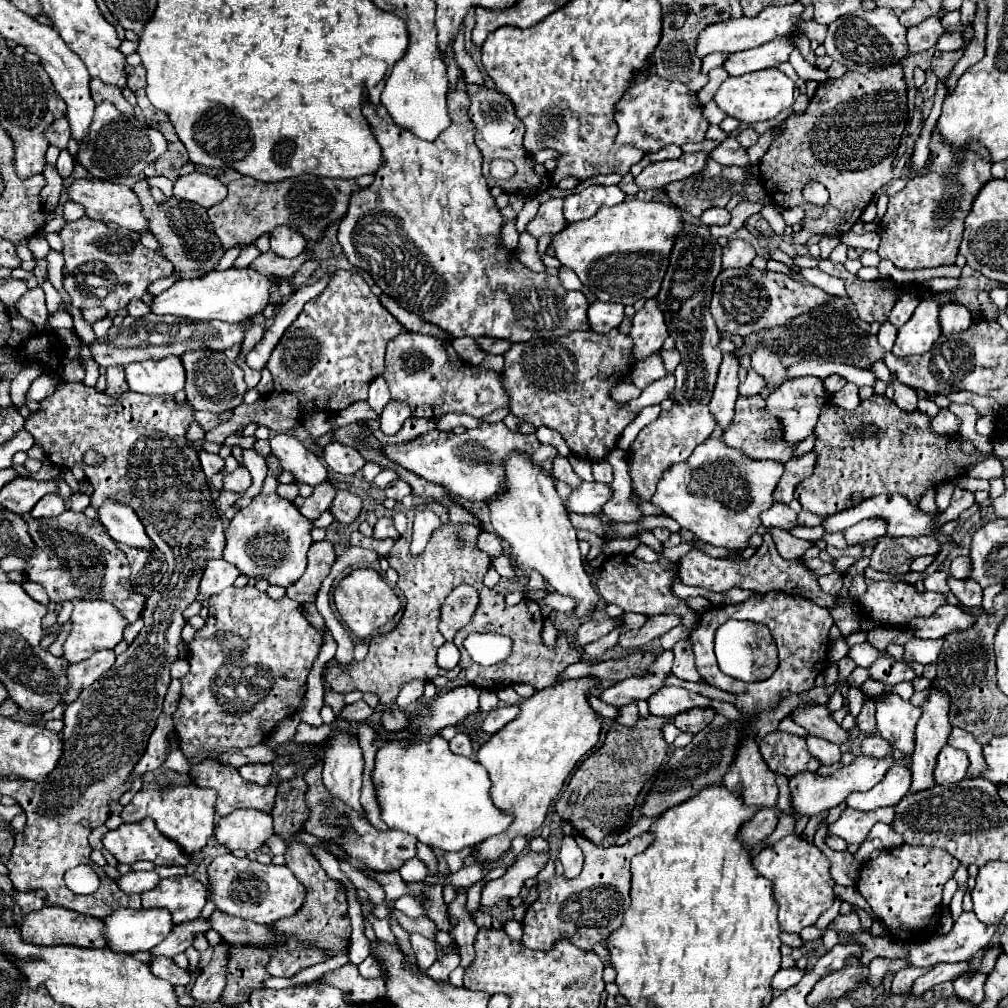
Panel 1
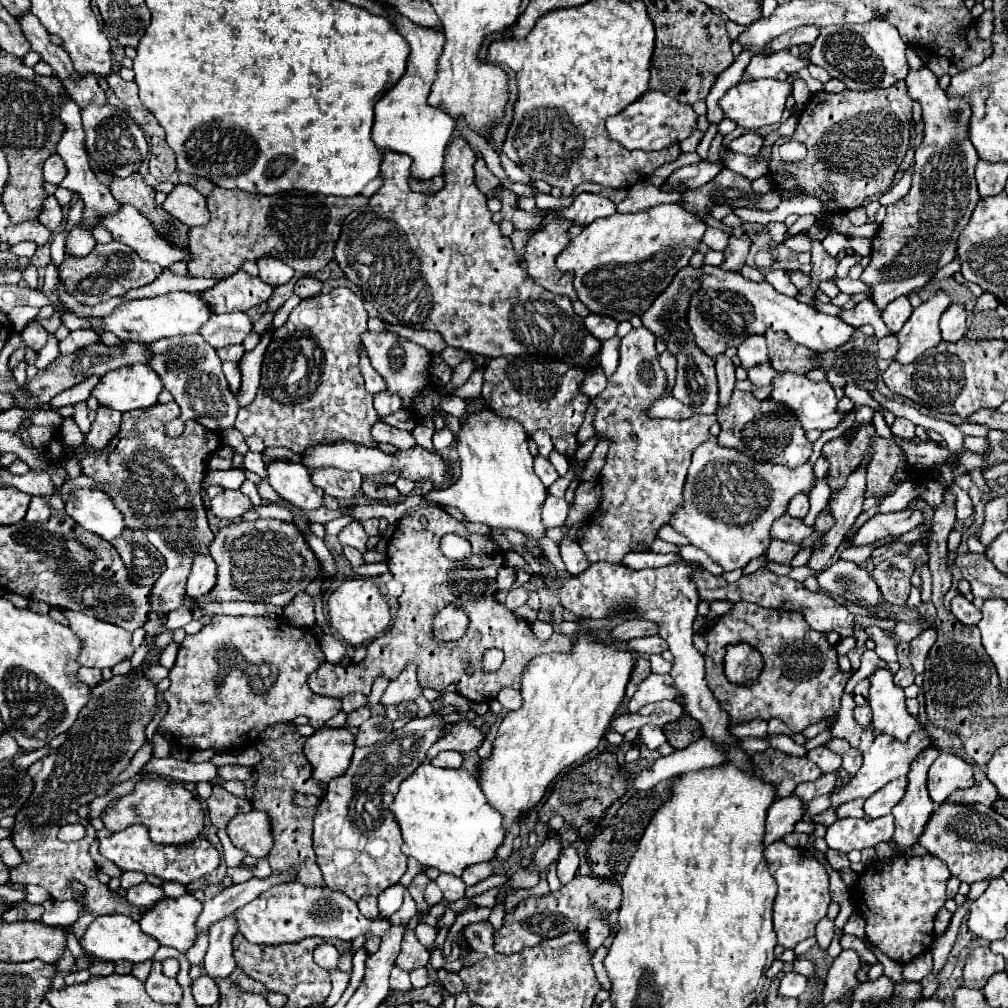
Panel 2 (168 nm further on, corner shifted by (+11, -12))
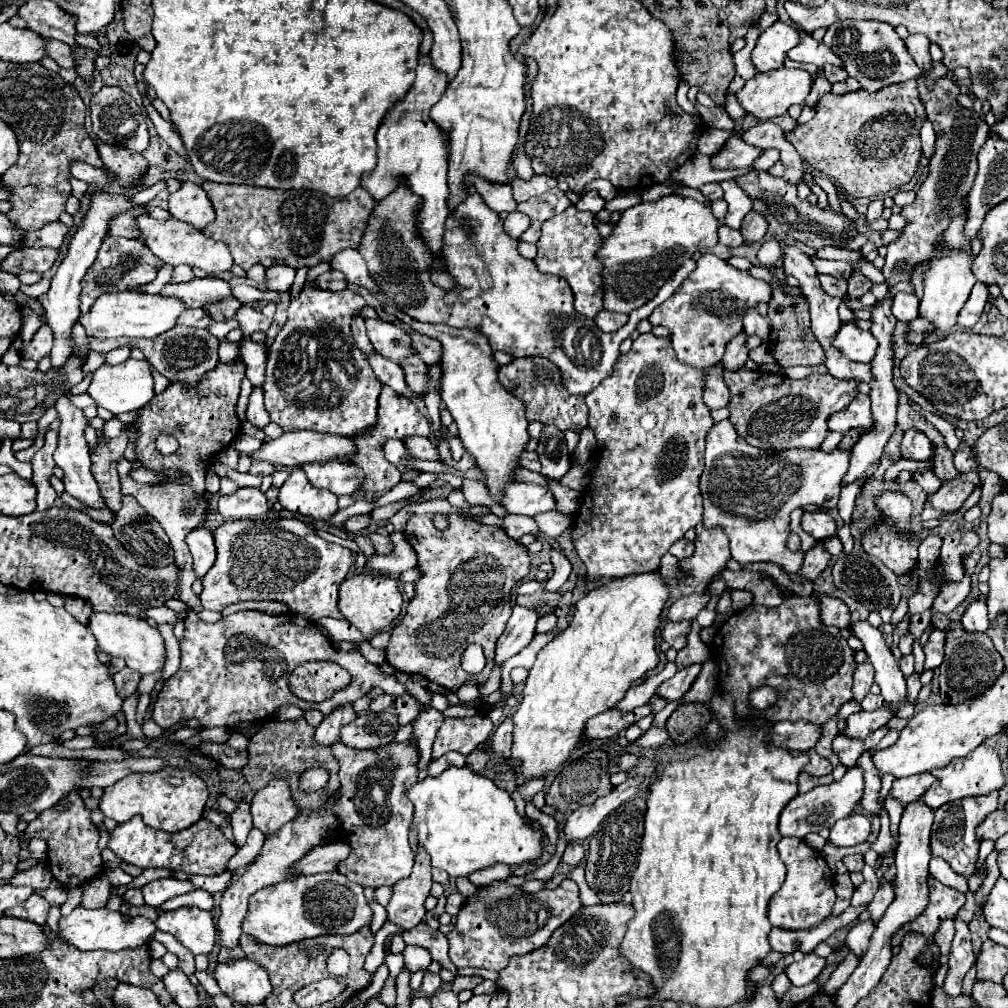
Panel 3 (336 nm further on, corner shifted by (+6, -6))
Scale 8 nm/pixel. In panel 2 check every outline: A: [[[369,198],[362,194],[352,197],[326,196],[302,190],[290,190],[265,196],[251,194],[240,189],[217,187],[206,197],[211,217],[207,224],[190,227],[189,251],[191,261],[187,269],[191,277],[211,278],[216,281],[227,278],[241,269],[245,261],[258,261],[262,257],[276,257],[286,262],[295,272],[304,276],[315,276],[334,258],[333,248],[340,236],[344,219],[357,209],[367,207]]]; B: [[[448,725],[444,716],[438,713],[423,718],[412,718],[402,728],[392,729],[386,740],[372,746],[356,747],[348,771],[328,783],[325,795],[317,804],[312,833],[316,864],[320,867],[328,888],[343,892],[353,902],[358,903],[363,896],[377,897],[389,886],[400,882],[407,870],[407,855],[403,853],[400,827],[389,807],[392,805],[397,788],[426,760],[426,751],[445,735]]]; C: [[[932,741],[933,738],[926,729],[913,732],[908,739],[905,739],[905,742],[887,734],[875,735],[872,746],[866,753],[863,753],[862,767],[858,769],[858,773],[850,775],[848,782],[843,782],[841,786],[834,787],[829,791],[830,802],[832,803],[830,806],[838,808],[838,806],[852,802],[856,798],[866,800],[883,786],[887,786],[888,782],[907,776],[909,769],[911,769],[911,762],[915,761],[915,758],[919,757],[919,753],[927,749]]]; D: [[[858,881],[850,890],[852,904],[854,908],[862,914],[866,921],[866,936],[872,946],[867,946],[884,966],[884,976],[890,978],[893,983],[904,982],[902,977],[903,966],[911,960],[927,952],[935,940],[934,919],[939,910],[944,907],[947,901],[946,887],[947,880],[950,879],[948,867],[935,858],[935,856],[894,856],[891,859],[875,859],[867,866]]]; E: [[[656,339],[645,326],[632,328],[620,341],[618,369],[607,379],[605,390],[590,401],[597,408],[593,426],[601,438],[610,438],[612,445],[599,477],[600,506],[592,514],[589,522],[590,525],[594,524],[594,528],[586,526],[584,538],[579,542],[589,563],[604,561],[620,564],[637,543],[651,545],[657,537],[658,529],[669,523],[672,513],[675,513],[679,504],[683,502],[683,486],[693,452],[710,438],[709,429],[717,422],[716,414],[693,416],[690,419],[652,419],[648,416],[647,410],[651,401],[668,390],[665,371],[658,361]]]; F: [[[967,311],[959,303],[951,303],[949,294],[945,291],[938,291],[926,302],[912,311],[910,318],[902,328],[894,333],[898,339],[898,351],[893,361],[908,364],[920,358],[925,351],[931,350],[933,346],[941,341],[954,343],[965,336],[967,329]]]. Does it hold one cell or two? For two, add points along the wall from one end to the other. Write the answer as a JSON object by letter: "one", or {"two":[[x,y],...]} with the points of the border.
{"A":"one","B":"one","C":"one","D":{"two":[[872,945],[878,947],[891,959],[902,964]]},"E":"one","F":{"two":[[951,303],[940,314],[938,321],[942,340]]}}

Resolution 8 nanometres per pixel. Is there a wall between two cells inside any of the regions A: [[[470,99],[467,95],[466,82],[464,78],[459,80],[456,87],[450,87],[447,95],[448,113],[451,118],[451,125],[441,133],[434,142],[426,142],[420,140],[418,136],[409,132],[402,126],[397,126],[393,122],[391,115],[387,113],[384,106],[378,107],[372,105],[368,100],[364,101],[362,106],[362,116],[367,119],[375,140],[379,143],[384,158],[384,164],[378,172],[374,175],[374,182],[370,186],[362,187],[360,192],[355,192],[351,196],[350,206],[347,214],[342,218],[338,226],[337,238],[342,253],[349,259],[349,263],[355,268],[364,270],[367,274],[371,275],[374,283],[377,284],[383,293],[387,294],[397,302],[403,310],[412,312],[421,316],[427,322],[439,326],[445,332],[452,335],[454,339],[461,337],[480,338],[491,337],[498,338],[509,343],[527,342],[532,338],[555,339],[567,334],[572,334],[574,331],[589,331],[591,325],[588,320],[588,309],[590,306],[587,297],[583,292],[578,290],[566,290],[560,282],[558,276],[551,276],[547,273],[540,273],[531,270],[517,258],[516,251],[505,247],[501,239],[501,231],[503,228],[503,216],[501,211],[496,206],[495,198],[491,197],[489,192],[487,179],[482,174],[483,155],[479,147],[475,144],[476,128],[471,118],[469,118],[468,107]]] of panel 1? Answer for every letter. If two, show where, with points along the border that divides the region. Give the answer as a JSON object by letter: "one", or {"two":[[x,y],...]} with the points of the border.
{"A":"one"}

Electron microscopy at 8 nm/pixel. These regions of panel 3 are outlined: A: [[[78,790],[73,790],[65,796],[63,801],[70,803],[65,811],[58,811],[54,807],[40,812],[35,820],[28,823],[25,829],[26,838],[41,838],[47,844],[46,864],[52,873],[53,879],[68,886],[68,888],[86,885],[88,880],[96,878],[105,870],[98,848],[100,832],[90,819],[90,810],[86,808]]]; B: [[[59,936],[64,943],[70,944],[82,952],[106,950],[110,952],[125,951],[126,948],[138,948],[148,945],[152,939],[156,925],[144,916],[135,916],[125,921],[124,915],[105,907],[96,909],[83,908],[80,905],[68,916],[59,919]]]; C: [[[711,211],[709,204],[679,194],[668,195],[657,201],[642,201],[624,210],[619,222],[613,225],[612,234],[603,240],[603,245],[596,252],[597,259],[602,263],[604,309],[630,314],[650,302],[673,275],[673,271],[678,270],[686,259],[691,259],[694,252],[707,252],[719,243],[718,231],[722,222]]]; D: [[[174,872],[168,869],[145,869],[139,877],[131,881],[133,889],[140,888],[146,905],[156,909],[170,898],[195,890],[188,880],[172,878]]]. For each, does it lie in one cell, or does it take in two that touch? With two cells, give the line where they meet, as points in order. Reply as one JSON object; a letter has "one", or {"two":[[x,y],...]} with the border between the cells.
{"A":"one","B":"one","C":"one","D":{"two":[[171,877],[154,879],[145,883],[140,888]]}}

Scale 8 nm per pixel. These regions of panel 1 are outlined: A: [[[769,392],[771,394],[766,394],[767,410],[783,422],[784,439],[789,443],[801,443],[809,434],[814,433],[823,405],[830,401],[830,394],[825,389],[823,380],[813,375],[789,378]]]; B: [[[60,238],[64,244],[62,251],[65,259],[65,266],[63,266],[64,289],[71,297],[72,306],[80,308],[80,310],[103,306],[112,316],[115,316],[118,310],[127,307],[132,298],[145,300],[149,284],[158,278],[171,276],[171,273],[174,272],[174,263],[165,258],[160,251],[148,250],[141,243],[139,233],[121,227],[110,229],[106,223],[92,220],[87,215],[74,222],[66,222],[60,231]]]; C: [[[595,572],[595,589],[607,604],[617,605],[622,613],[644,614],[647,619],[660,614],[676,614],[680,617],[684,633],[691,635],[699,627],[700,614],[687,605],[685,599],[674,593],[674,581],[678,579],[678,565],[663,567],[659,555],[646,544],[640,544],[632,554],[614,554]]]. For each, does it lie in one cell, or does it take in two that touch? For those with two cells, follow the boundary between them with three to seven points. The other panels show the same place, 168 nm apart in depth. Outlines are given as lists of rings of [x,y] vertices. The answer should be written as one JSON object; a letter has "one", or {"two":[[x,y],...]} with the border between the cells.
{"A":"one","B":"one","C":{"two":[[632,555],[648,563],[657,561]]}}

